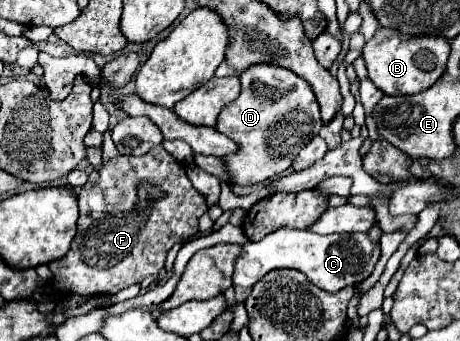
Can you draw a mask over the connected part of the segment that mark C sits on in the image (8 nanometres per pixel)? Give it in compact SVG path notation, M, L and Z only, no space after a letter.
M279 228L267 238L261 238L259 242L247 240L241 248L241 256L235 260L235 272L233 272L233 284L251 288L255 282L259 282L265 274L277 268L295 268L303 272L315 286L323 288L325 292L337 292L345 286L363 282L371 272L379 258L381 250L377 244L369 240L367 234L329 234L321 236L309 230L291 230L291 228Z

